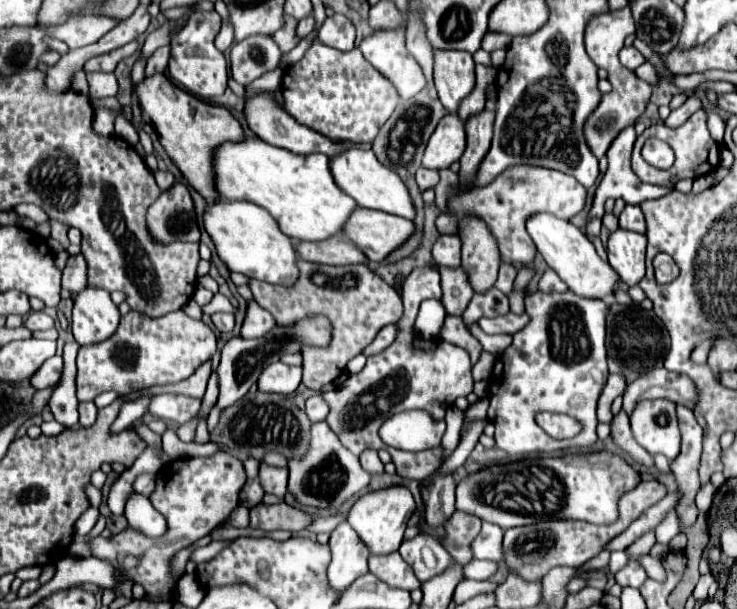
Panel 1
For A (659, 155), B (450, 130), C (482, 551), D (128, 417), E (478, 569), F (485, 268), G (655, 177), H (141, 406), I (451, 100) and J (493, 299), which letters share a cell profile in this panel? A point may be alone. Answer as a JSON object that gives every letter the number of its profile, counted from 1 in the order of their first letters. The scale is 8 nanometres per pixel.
{"A":1,"B":2,"C":3,"D":4,"E":5,"F":6,"G":7,"H":4,"I":8,"J":9}

